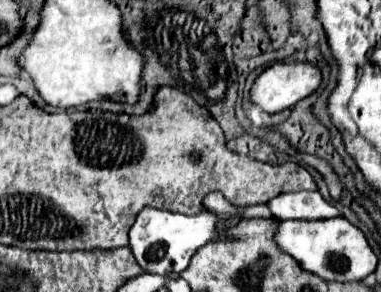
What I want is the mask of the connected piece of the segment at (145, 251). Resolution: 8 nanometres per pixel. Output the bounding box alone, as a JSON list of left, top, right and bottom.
[130,208,234,274]

